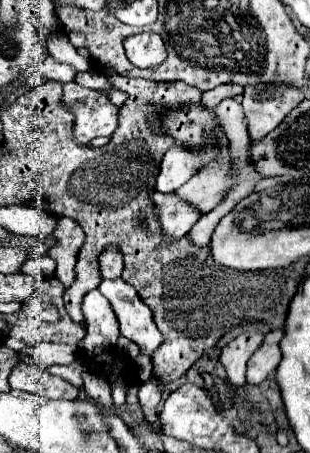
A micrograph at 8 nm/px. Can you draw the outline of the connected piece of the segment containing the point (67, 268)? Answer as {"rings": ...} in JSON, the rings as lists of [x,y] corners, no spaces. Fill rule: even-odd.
{"rings":[[[59,218],[59,224],[53,230],[53,236],[57,240],[55,246],[49,248],[49,256],[57,262],[57,270],[55,270],[55,278],[61,284],[71,284],[75,278],[75,262],[77,262],[77,252],[83,244],[83,230],[77,222],[67,220],[67,218]]]}

